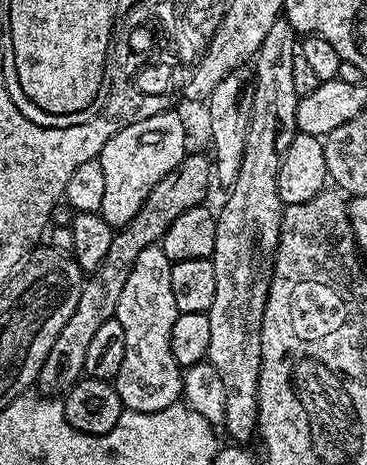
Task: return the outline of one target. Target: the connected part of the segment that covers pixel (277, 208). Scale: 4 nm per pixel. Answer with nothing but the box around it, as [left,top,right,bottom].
[205,17,301,445]

